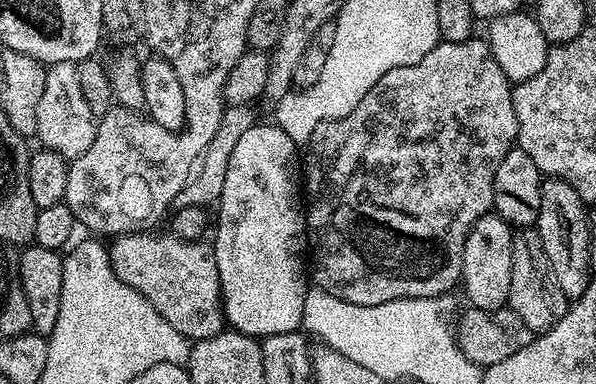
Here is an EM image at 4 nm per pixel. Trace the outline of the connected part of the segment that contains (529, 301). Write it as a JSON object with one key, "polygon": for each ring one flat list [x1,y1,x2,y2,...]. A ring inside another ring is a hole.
{"polygon":[[522,228,515,233,512,240,512,288,510,289,509,309,514,309,514,314,527,326,534,330,535,335,543,334,546,330,551,330,568,309,568,299,565,292,556,284,552,268,548,264,548,256,544,256,544,244,540,240,537,229]]}

